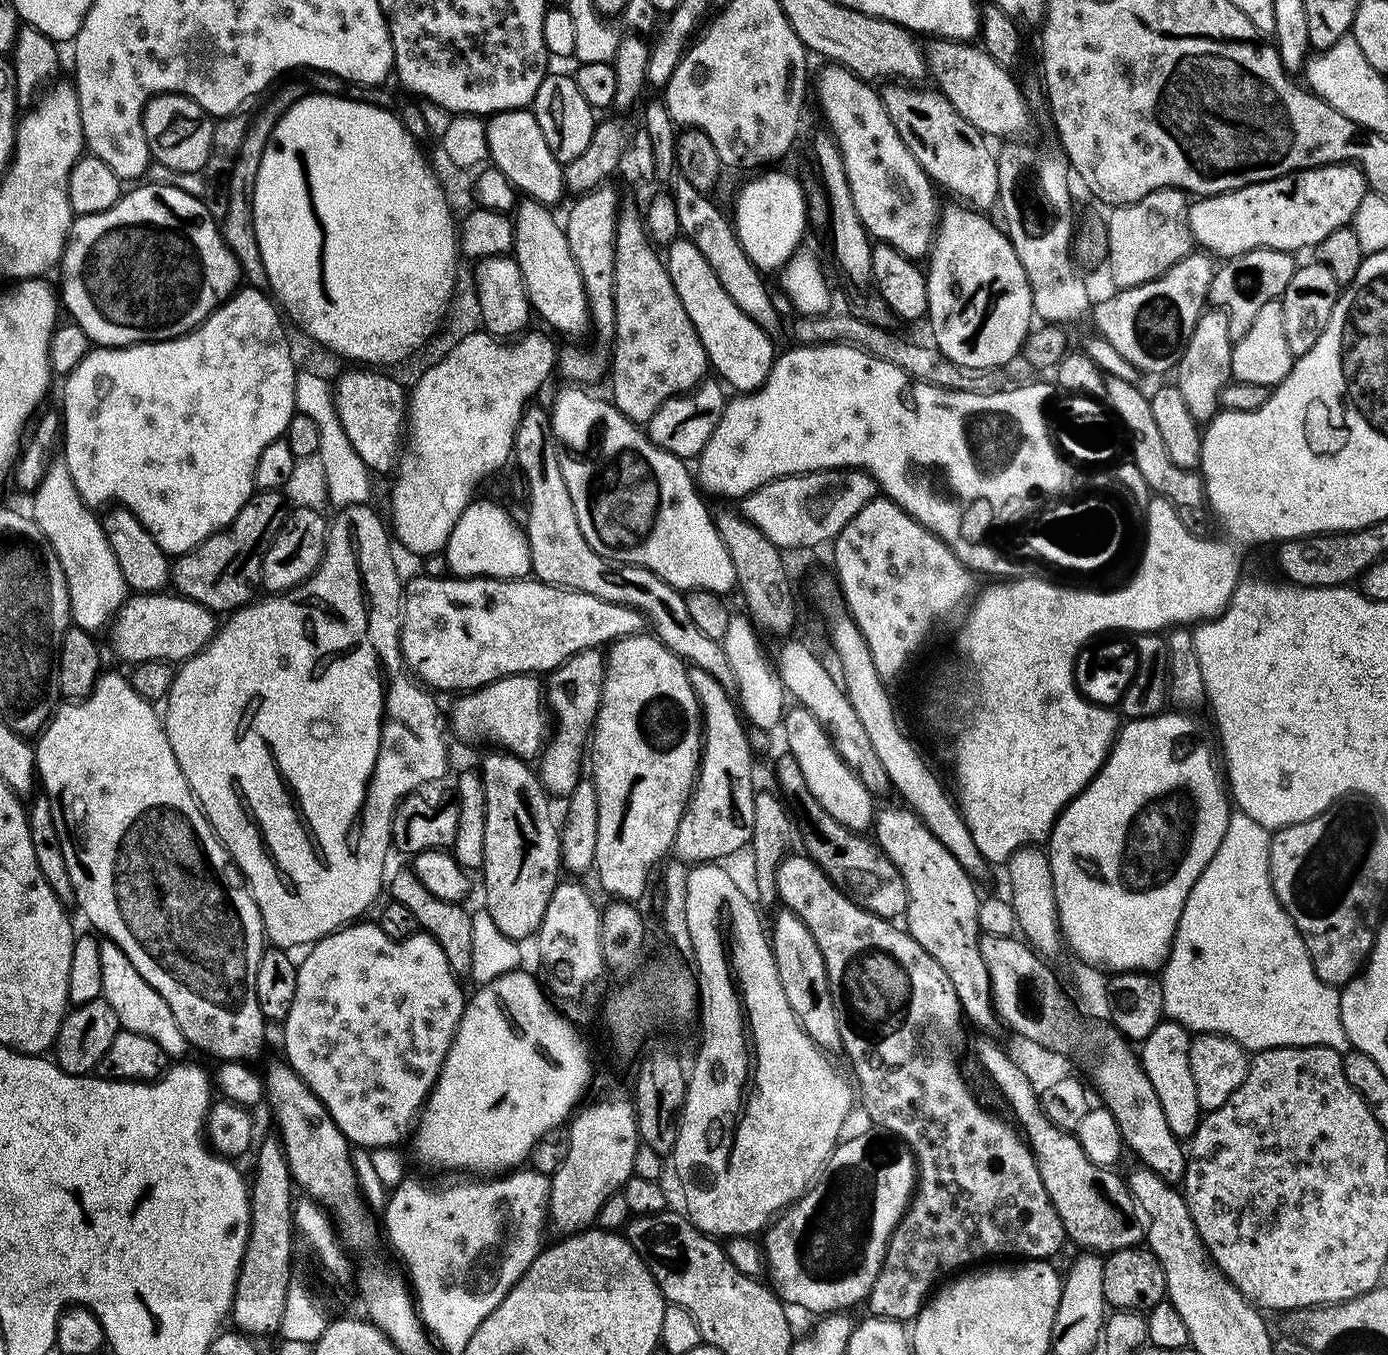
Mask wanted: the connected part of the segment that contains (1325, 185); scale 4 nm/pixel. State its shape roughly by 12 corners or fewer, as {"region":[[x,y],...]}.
{"region":[[1322,164],[1193,199],[1216,258],[1296,254],[1349,227],[1368,179]]}

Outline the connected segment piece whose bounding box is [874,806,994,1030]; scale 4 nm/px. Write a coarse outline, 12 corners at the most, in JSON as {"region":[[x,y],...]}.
{"region":[[911,808],[874,839],[908,891],[906,931],[965,1017],[994,1013],[973,877]]}

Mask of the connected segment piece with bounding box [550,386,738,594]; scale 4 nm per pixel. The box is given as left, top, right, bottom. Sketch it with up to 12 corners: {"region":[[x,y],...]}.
{"region":[[584,386],[550,403],[582,538],[735,589],[689,465]]}

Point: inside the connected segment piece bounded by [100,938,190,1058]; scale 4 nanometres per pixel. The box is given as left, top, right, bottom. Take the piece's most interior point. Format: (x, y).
(141, 1010)

